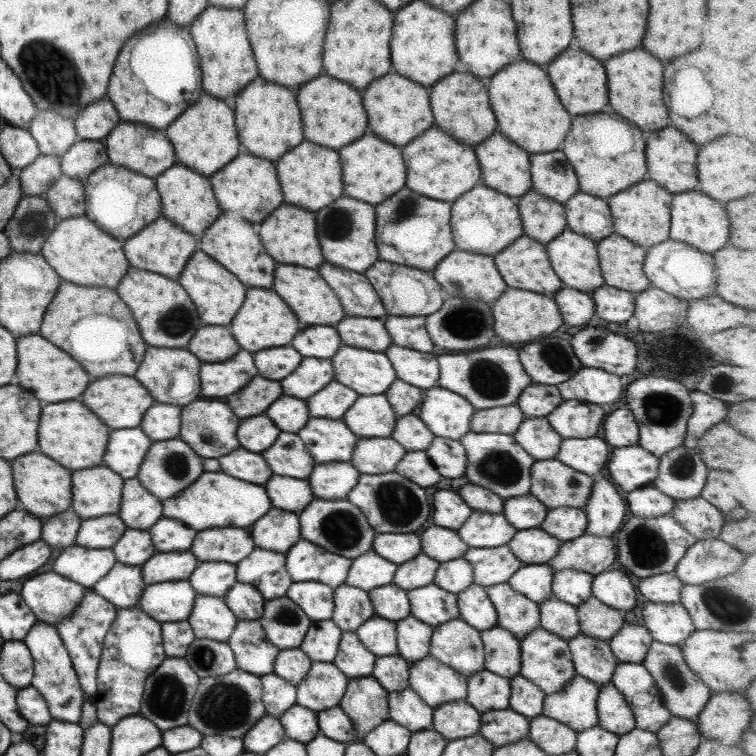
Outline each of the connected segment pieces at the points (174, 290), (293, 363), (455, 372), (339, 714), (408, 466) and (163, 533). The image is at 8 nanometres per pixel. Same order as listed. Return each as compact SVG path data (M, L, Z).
M130 267L114 292L132 313L141 339L146 345L161 348L183 348L203 325L187 292L175 280L153 272Z
M291 346L285 348L267 348L253 354L255 368L259 370L261 378L267 380L281 380L293 372L302 356Z
M485 348L465 354L441 354L437 356L437 385L449 392L458 394L474 411L516 404L521 391L533 382L518 359L517 350L513 348Z
M331 707L316 712L318 732L331 740L343 743L351 743L354 728L351 719L337 707Z
M405 451L394 471L428 491L431 490L427 486L433 486L441 480L441 475L435 470L425 451Z
M163 516L147 531L151 535L152 546L158 553L189 551L196 533L185 524Z

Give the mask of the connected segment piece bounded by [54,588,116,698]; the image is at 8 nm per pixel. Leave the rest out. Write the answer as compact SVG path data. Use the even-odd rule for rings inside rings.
M92 588L85 589L85 593L73 613L54 625L63 646L67 649L84 698L90 698L97 692L97 660L101 654L105 633L108 631L109 624L115 620L115 614L116 609L113 608L113 604L97 595Z

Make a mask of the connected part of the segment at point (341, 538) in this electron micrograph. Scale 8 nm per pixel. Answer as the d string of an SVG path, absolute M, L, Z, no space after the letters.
M314 498L297 515L297 518L300 538L315 544L318 548L323 548L326 552L353 559L372 549L376 532L371 529L361 511L349 503L346 498L343 500Z

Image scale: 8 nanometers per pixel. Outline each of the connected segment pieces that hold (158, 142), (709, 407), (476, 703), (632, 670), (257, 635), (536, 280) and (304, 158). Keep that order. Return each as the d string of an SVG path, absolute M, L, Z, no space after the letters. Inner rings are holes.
M120 122L102 140L106 148L107 163L128 168L130 171L154 179L166 168L176 164L173 147L165 134L164 129L154 129L141 123Z
M695 390L689 392L689 399L693 413L687 420L682 445L693 448L709 428L727 416L727 406L721 400L715 400L712 396Z
M487 669L473 673L466 678L465 701L479 714L508 708L510 679L497 676Z
M618 662L610 683L633 711L635 728L656 733L672 717L661 702L661 693L653 684L653 677L641 663Z
M258 619L238 620L228 643L237 669L258 677L272 672L280 650L265 638Z
M521 235L492 257L496 270L509 288L535 292L541 296L552 298L553 292L557 292L564 287L561 280L551 269L544 245L528 236Z
M305 140L289 149L274 162L282 202L314 213L343 196L341 165L336 150Z

